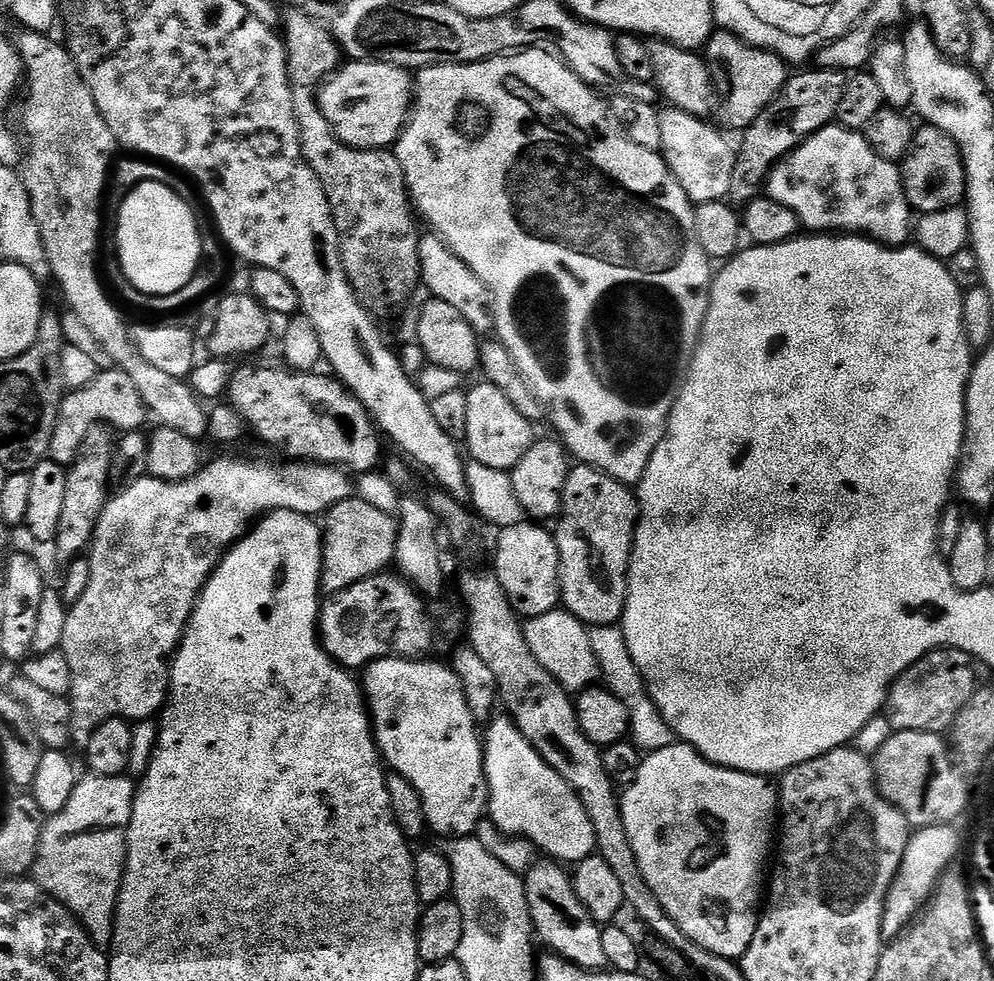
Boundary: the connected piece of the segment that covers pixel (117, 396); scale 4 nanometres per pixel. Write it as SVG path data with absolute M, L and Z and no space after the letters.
M118 367L109 372L97 371L94 382L71 389L60 403L54 434L50 438L48 456L54 462L70 466L76 461L76 455L86 434L90 434L90 430L94 430L96 424L111 424L113 429L125 433L143 429L143 424L149 423L149 420L148 407L142 400L142 394L138 392L138 386L134 386L130 374L126 374Z

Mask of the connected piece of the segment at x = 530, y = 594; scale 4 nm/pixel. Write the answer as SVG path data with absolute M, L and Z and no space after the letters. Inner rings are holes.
M512 522L509 528L499 529L500 537L496 540L496 568L494 575L502 582L502 590L510 598L516 615L531 618L538 614L553 612L561 603L560 599L560 555L555 535L548 532L543 523Z

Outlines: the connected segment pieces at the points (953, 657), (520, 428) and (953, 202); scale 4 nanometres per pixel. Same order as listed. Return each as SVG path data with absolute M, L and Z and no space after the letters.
M938 648L927 652L914 666L910 666L895 680L888 691L882 714L890 722L893 732L934 732L944 734L951 729L962 706L978 690L974 661L957 648Z
M487 382L479 383L467 389L466 434L463 443L466 445L467 455L475 463L508 472L533 444L534 424L524 417L518 406L514 406L514 402L510 402L510 398L506 398L506 394L502 394L502 390L498 390L498 386Z
M931 126L915 129L910 150L902 161L902 175L908 205L920 214L955 208L965 199L968 191L964 159L958 146L942 130Z

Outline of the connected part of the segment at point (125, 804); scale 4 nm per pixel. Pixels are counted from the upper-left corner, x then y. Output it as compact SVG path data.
M88 774L77 779L74 786L74 794L70 794L70 802L66 802L66 806L62 806L62 810L58 813L47 817L44 829L42 830L42 838L38 846L38 854L36 855L36 866L34 869L34 879L40 885L40 889L60 904L67 906L69 910L76 916L76 919L88 929L88 937L92 939L102 950L111 949L112 935L116 929L116 904L120 900L120 883L124 880L124 864L128 861L128 827L130 826L130 818L132 817L132 807L134 806L134 798L136 797L136 784L133 783L127 775L123 776L97 776Z

